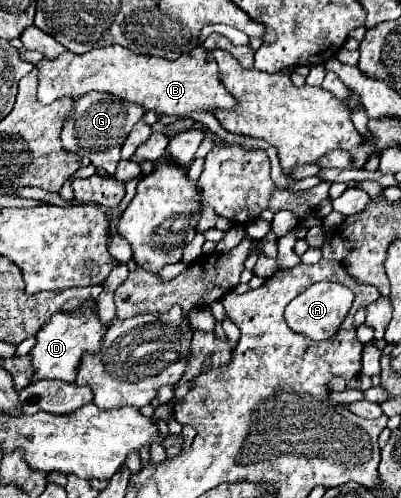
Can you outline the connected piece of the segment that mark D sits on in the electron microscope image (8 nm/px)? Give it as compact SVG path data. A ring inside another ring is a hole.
M86 305L78 317L70 313L54 313L54 317L50 317L50 321L36 333L36 345L30 349L30 359L34 367L34 375L30 381L34 383L40 379L60 379L72 383L76 379L82 353L96 353L106 329L108 327L100 323L98 315L90 311L90 305Z

